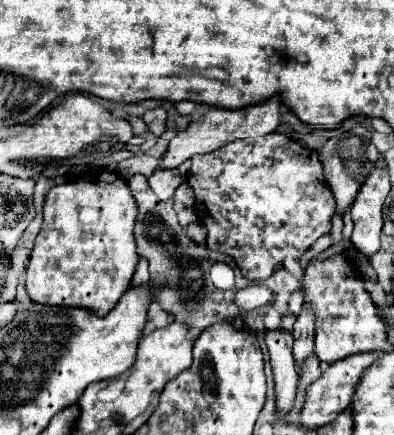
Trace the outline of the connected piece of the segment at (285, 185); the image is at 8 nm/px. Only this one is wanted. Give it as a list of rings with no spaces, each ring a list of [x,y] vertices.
[[[269,133],[251,141],[233,141],[213,153],[195,155],[187,183],[195,191],[197,219],[207,229],[207,247],[229,255],[245,279],[269,279],[287,257],[299,259],[321,235],[331,231],[335,199],[323,175],[319,153],[285,135]]]

